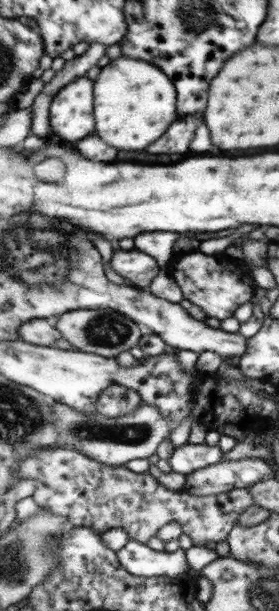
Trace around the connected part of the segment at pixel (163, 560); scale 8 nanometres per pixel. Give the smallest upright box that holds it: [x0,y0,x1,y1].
[116,541,199,585]

